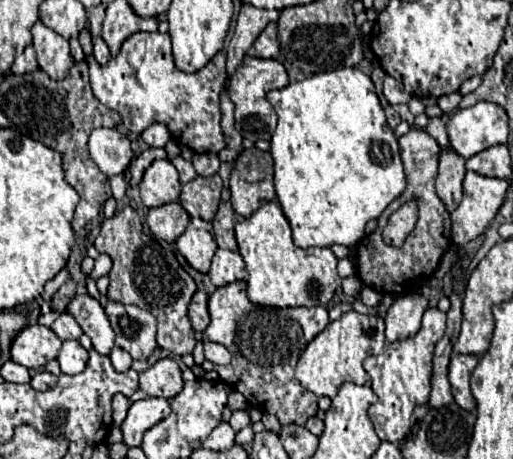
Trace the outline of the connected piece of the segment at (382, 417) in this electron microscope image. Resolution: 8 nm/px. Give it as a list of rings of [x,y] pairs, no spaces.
[[[427,309],[423,315],[423,325],[417,335],[403,341],[389,343],[385,345],[383,353],[365,359],[365,371],[371,375],[373,391],[379,397],[379,401],[369,407],[369,417],[381,441],[399,443],[409,429],[409,417],[413,409],[421,405],[423,401],[427,403],[429,391],[431,391],[433,349],[435,349],[435,343],[445,333],[445,319],[447,319],[445,313],[441,313],[439,309]]]

